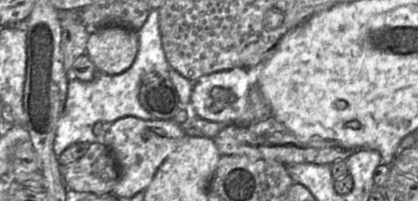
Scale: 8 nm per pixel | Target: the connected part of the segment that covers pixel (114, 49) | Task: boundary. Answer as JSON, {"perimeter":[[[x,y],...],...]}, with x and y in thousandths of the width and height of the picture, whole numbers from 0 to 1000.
{"perimeter":[[[285,124],[218,144],[206,269],[234,363],[282,373],[306,348],[333,244],[328,154]]]}

